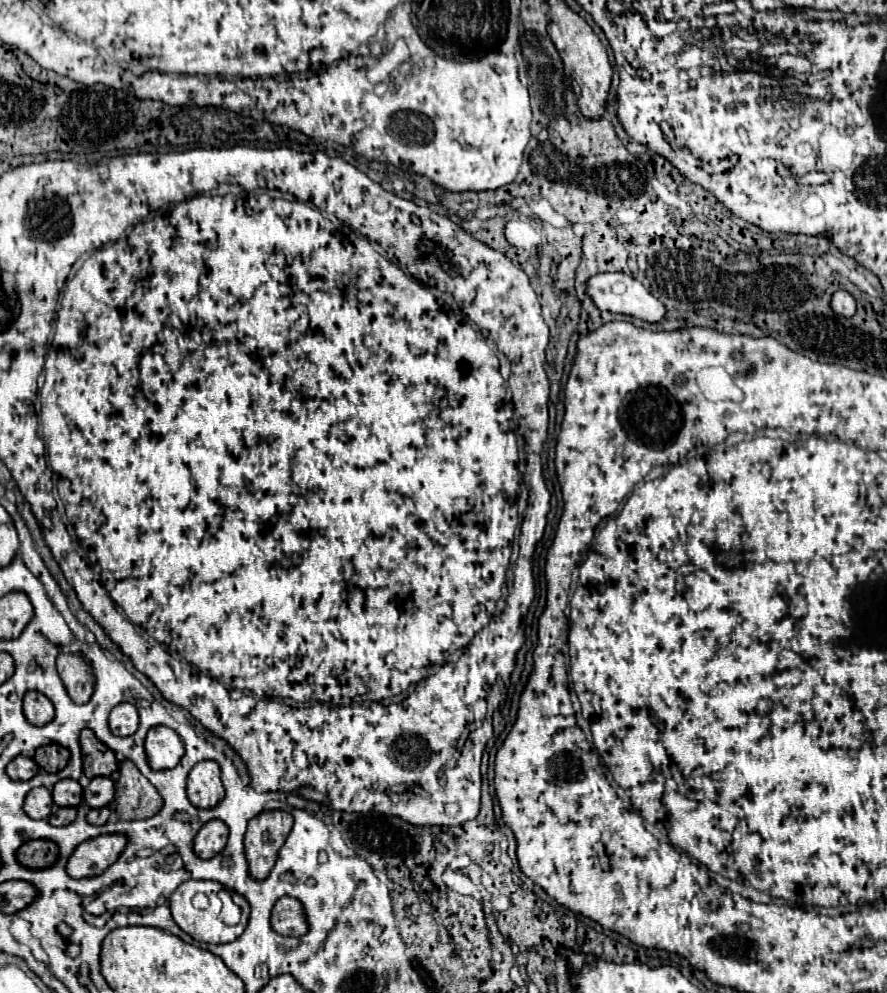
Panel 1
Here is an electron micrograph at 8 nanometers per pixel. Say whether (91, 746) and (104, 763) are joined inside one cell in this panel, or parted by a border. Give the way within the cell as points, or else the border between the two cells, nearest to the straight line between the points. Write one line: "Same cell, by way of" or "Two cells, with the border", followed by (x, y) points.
Same cell, by way of (97, 755)

